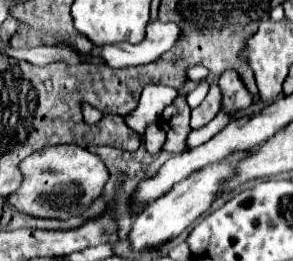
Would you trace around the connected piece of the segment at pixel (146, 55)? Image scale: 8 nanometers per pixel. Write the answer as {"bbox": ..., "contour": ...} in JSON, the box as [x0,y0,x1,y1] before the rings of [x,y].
{"bbox":[100,22,182,68],"contour":[[[152,22],[148,24],[146,38],[140,44],[112,44],[112,48],[102,48],[100,56],[110,68],[150,64],[158,60],[158,56],[168,52],[180,36],[182,30],[178,24]]]}

